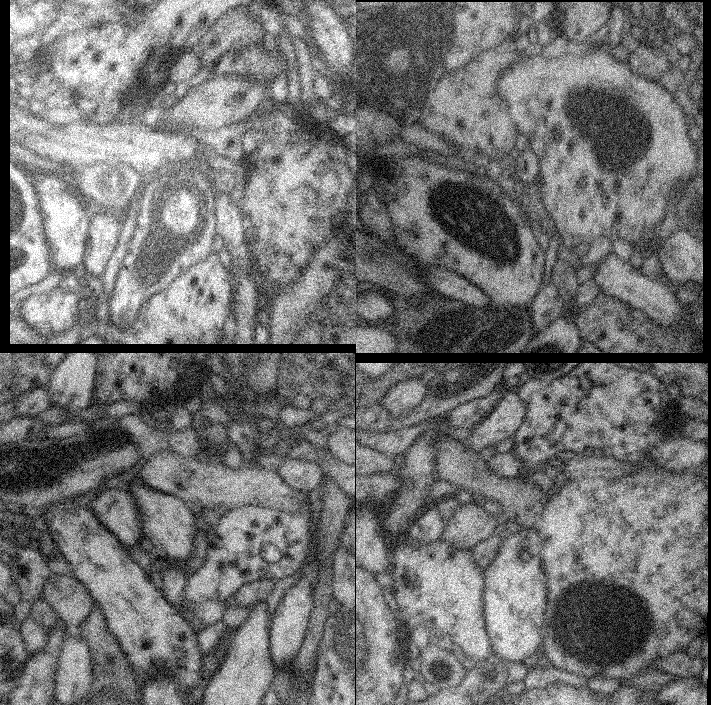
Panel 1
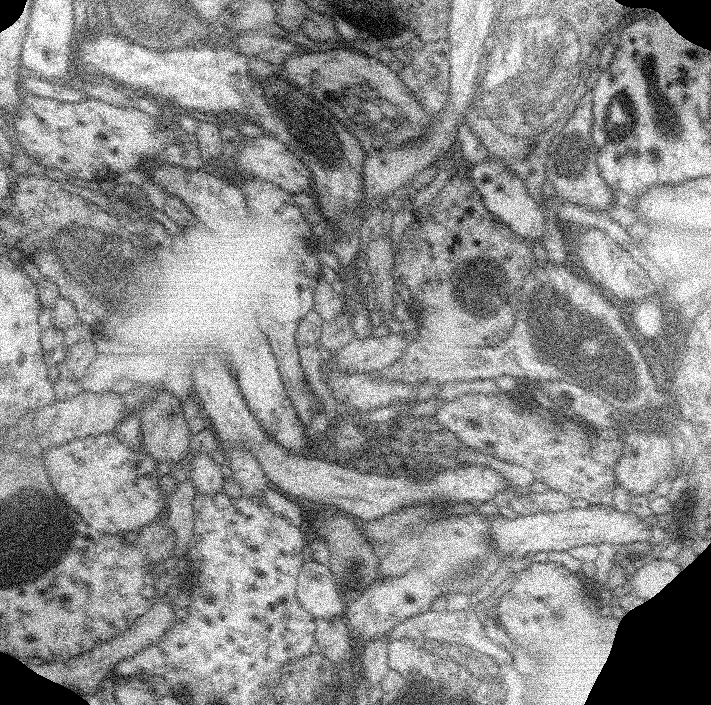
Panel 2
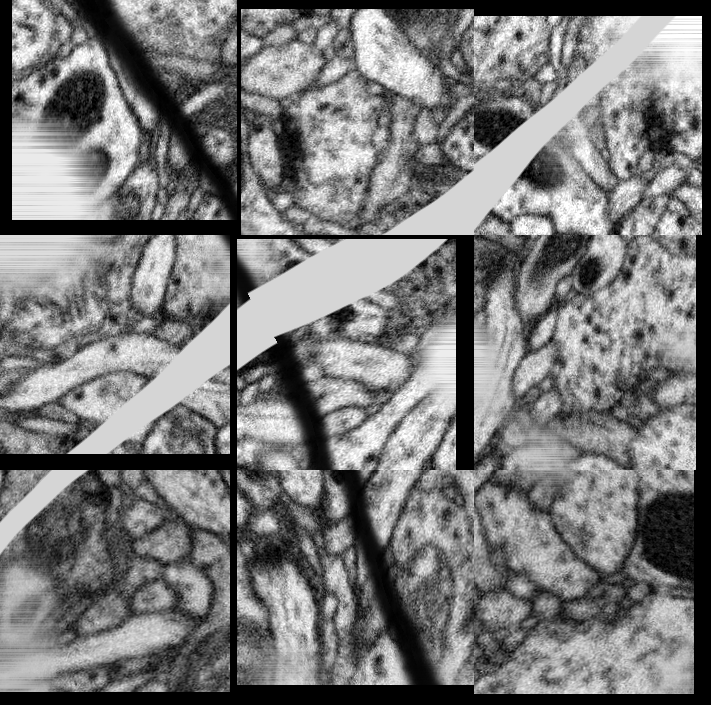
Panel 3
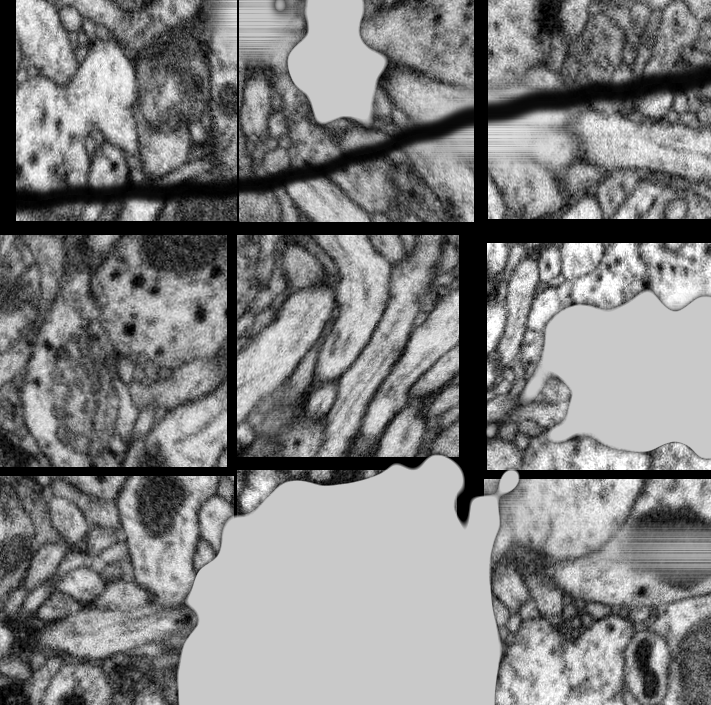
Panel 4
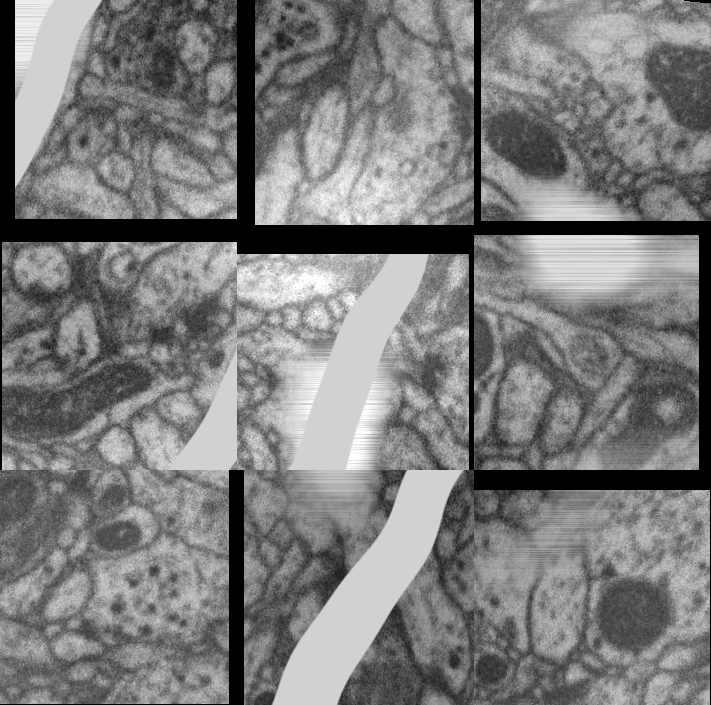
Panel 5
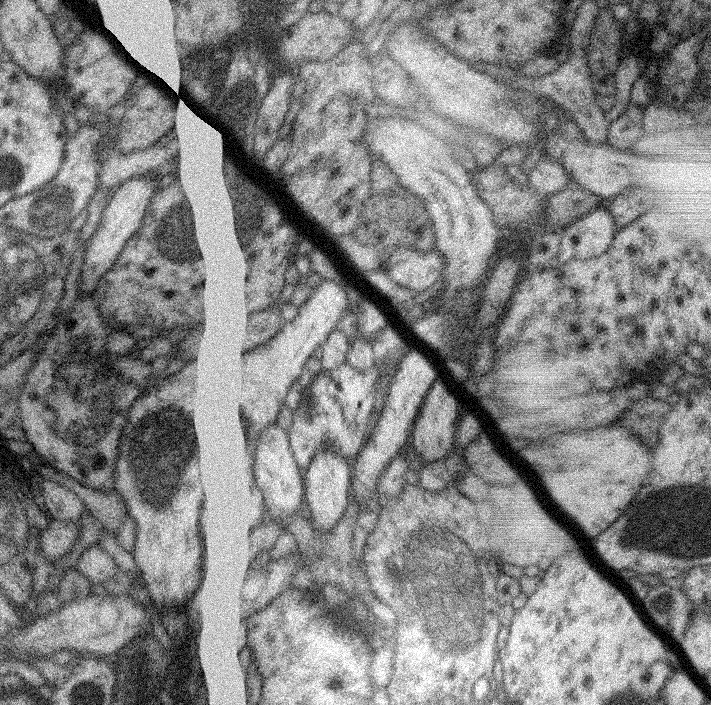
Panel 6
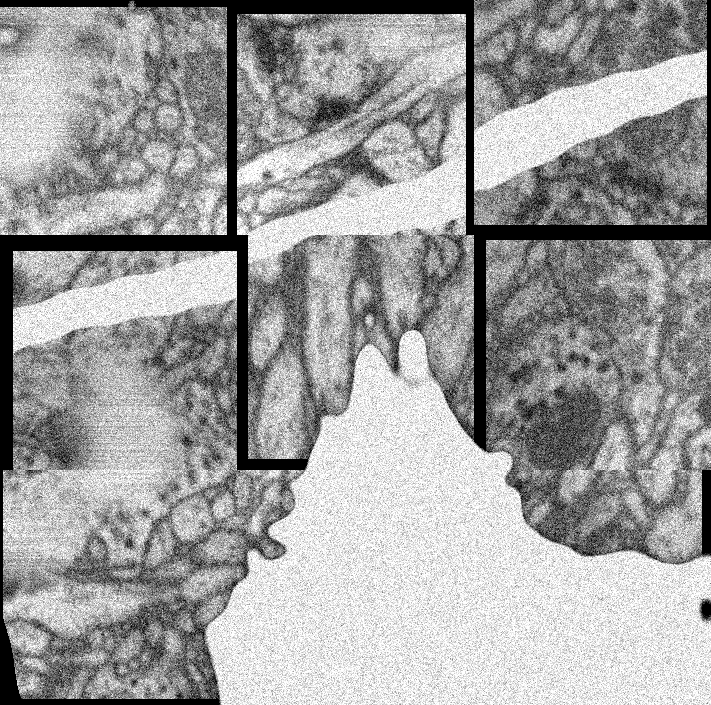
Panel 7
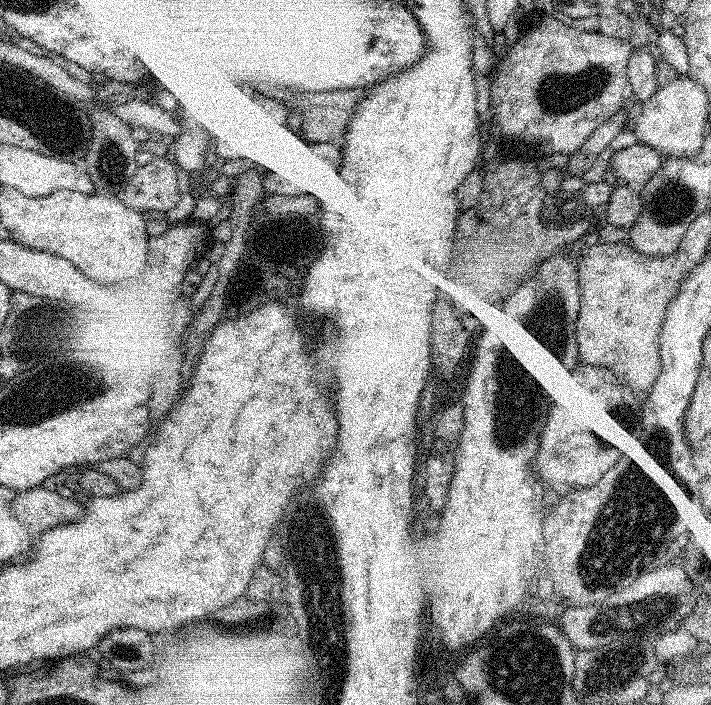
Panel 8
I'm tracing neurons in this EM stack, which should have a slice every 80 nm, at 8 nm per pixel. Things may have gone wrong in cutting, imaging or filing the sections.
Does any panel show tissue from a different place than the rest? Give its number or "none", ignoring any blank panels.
8

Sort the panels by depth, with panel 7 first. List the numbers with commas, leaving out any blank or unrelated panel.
7, 4, 6, 2, 3, 1, 5

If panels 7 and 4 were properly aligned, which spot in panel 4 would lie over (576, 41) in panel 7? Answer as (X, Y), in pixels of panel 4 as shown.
(43, 571)

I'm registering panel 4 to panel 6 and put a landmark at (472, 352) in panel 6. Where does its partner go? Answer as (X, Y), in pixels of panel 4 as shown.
(510, 349)

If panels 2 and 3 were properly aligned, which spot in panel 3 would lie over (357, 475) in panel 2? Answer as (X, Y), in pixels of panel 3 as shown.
(483, 291)

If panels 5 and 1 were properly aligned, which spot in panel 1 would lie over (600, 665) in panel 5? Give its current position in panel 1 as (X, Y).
(570, 673)

